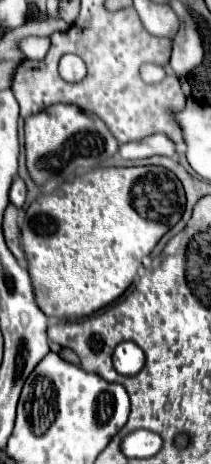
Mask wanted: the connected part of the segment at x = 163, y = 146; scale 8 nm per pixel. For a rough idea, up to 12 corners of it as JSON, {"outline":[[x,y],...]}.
{"outline":[[165,134],[121,144],[119,156],[139,160],[177,156],[175,142]]}

